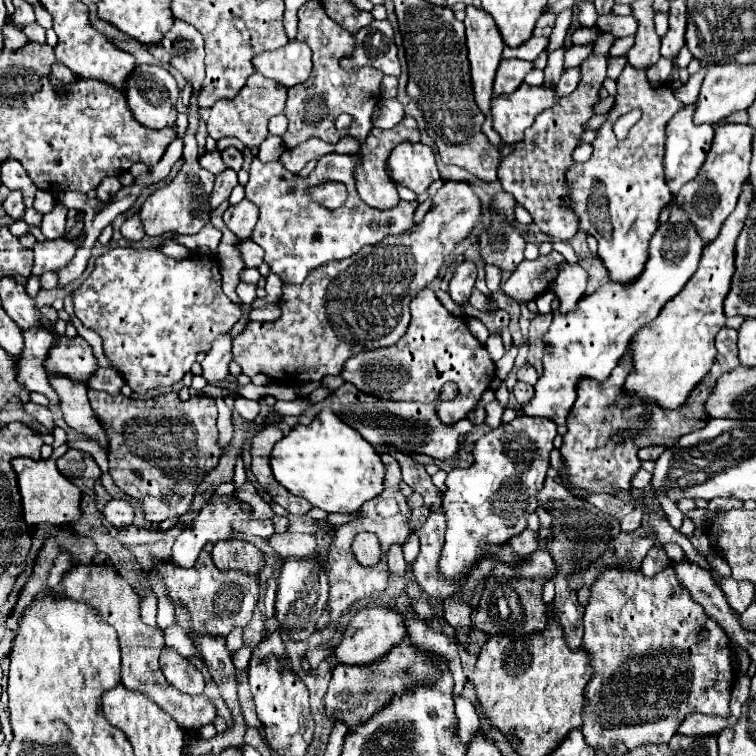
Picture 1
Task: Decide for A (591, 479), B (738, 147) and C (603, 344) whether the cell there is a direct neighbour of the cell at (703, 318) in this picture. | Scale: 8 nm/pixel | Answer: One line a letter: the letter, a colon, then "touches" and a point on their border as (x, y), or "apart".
A: touches (662, 407)
B: touches (728, 215)
C: touches (669, 300)

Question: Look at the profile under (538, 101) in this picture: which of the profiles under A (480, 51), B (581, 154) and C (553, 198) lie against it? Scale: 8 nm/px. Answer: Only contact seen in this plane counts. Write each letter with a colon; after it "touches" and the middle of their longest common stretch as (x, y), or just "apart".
A: touches (490, 105)
B: apart
C: touches (535, 120)

